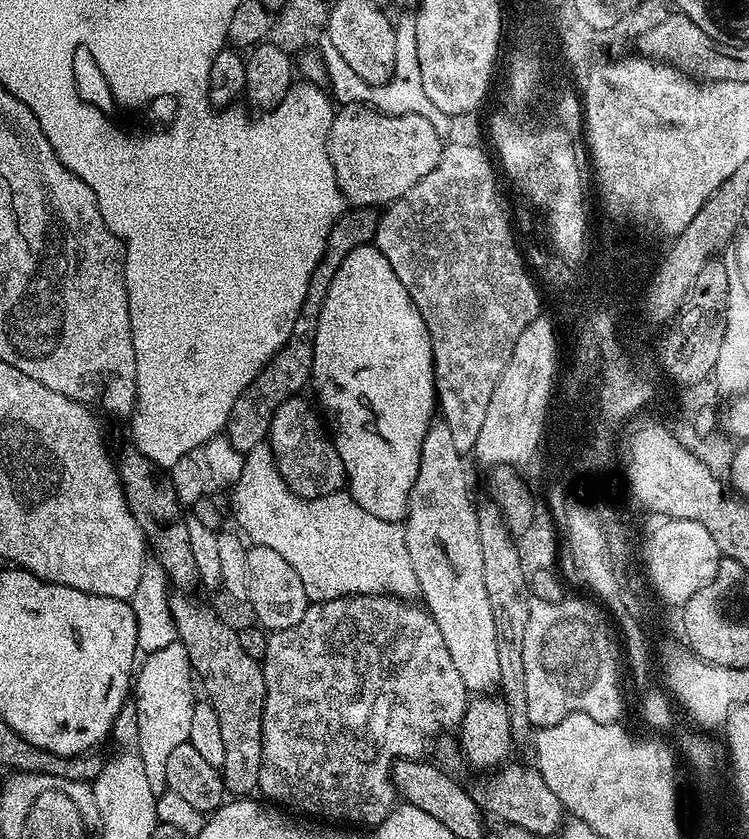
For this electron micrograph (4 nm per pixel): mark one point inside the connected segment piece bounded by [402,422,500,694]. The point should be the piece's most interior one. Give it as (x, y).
(441, 527)

